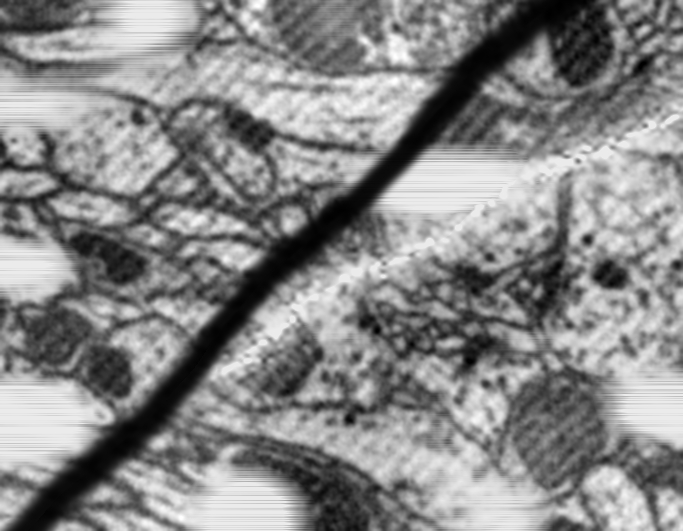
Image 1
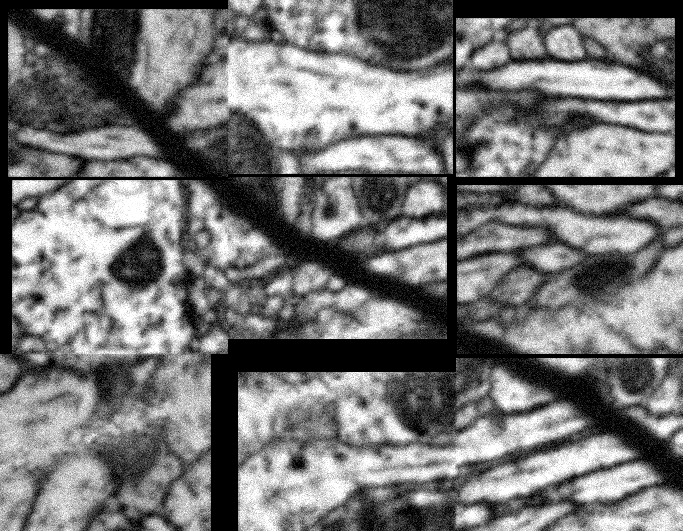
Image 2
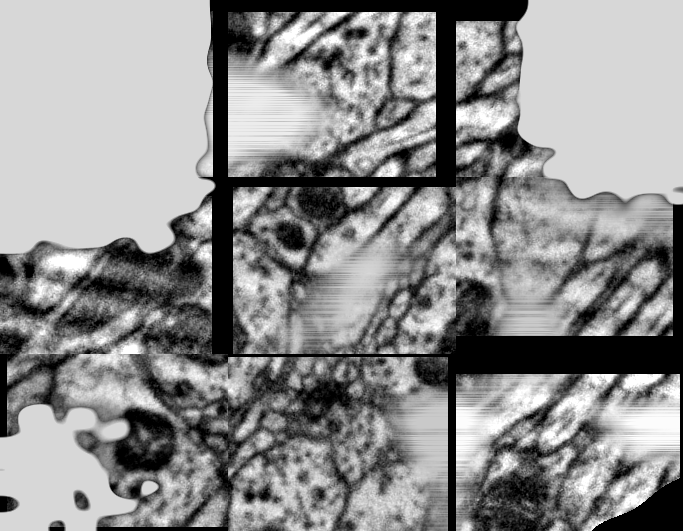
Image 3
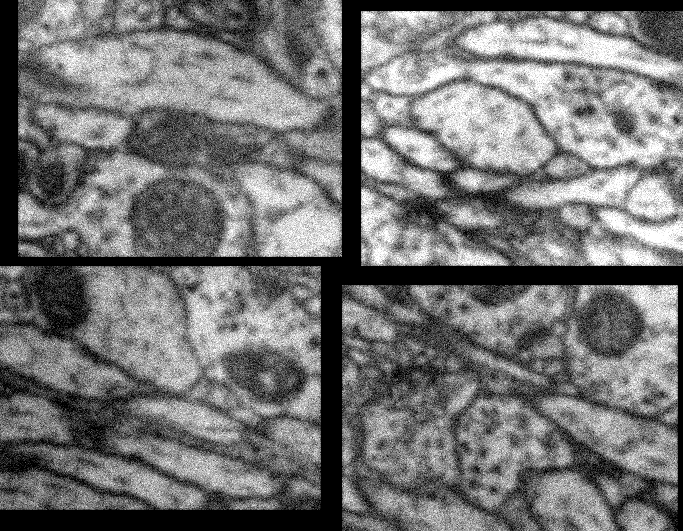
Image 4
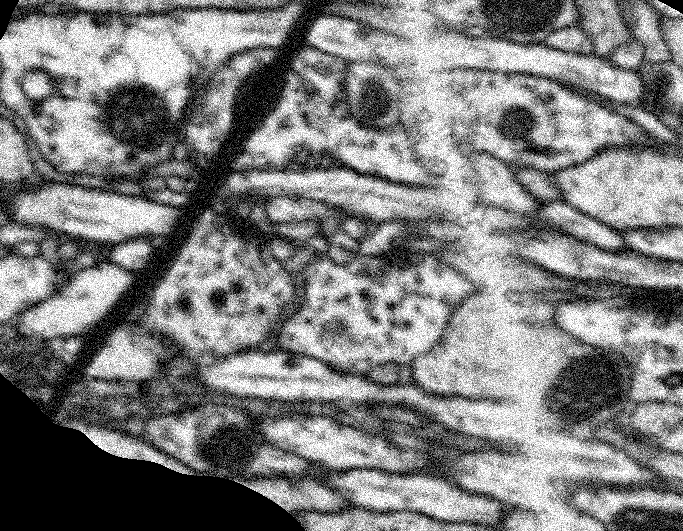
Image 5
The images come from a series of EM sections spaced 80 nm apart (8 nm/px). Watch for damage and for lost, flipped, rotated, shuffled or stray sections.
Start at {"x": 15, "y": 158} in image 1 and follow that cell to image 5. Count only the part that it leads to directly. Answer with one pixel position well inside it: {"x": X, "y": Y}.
{"x": 676, "y": 244}

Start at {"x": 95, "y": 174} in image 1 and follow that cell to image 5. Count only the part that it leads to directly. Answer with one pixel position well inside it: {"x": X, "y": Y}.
{"x": 622, "y": 188}

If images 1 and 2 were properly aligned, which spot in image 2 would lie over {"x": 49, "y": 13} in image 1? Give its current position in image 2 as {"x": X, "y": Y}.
{"x": 666, "y": 54}

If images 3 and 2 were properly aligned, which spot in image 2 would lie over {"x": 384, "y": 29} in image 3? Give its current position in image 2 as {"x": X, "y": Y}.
{"x": 553, "y": 130}

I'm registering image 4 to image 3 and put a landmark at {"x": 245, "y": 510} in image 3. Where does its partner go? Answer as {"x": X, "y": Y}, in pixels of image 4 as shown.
{"x": 544, "y": 433}

